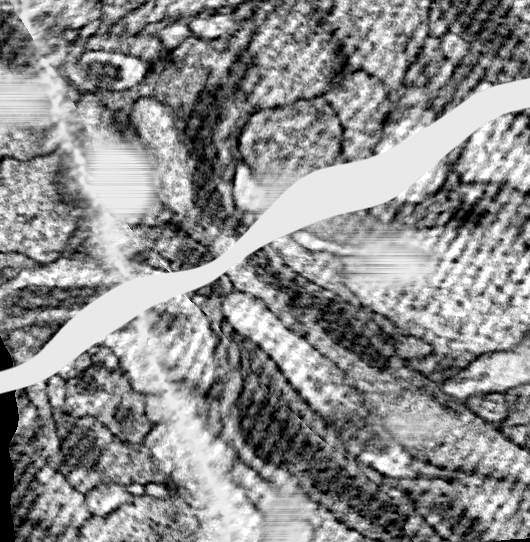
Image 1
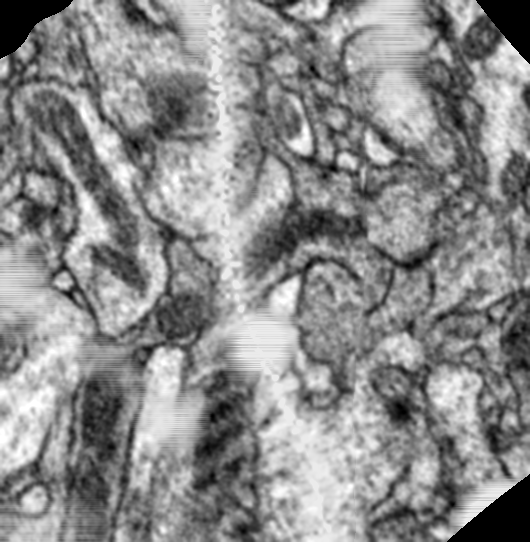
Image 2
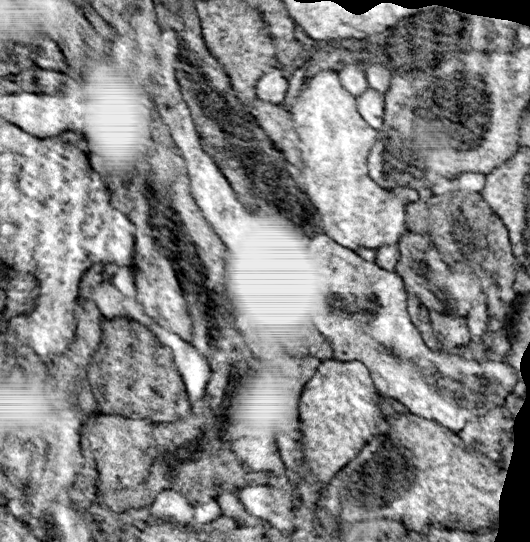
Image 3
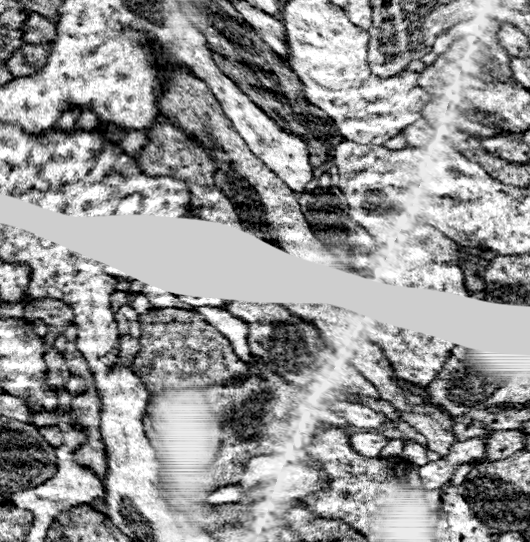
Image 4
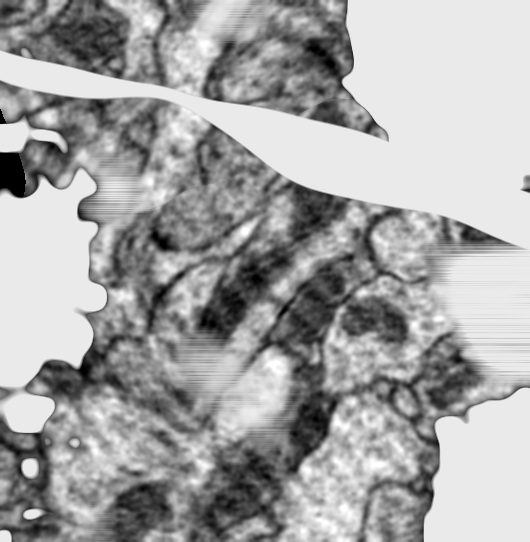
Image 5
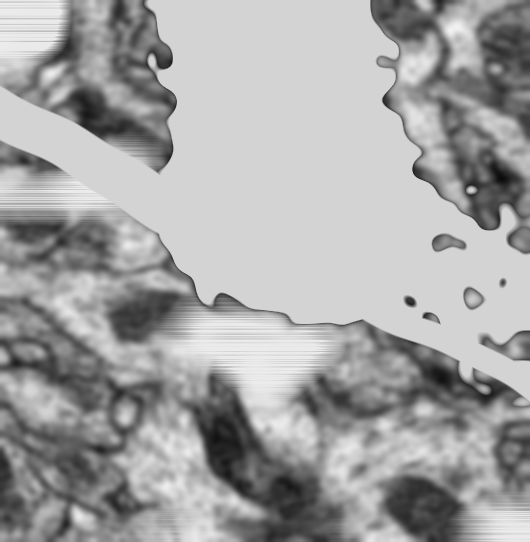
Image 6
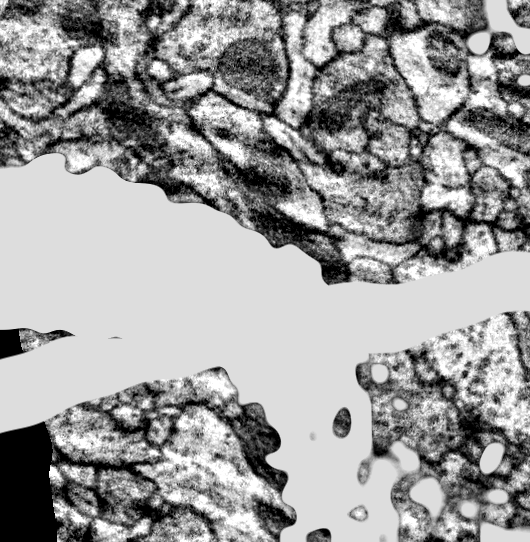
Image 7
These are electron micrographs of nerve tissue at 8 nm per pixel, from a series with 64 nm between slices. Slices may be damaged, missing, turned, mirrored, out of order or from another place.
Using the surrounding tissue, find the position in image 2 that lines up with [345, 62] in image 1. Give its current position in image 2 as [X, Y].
[429, 256]

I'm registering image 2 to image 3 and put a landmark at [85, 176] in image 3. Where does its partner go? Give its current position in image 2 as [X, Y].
[271, 498]

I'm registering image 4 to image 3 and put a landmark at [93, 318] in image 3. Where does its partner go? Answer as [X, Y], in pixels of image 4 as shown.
[130, 317]

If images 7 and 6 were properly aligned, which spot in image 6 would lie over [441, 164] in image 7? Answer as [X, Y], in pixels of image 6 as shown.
[415, 127]

